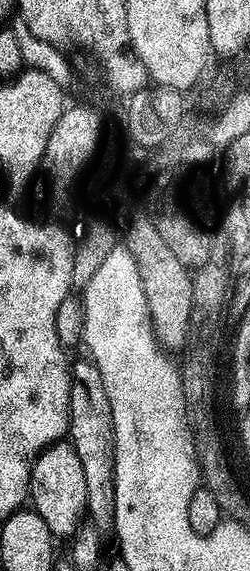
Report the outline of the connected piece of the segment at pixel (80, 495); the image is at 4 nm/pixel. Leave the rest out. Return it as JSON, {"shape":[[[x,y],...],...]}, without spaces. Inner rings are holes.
{"shape":[[[70,442],[49,444],[39,452],[32,464],[28,494],[31,507],[42,518],[42,522],[50,526],[53,537],[71,537],[80,527],[89,511],[86,502],[86,477],[82,471],[82,461],[78,459],[78,450],[74,450]]]}

